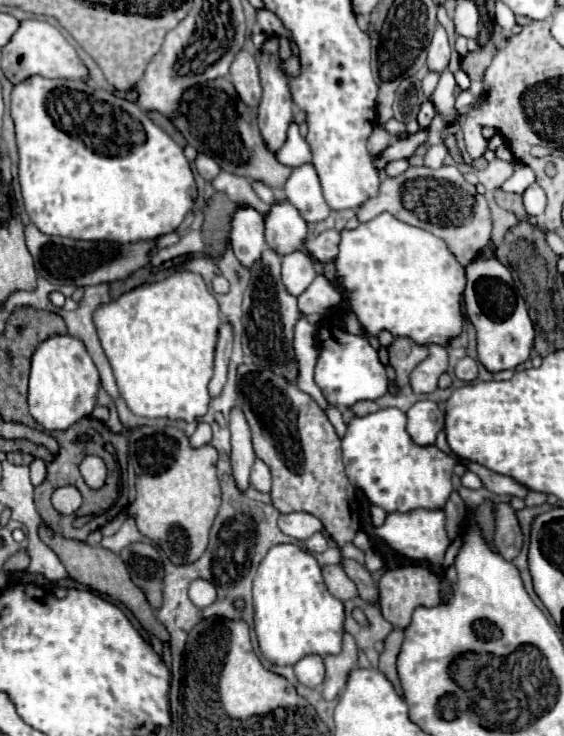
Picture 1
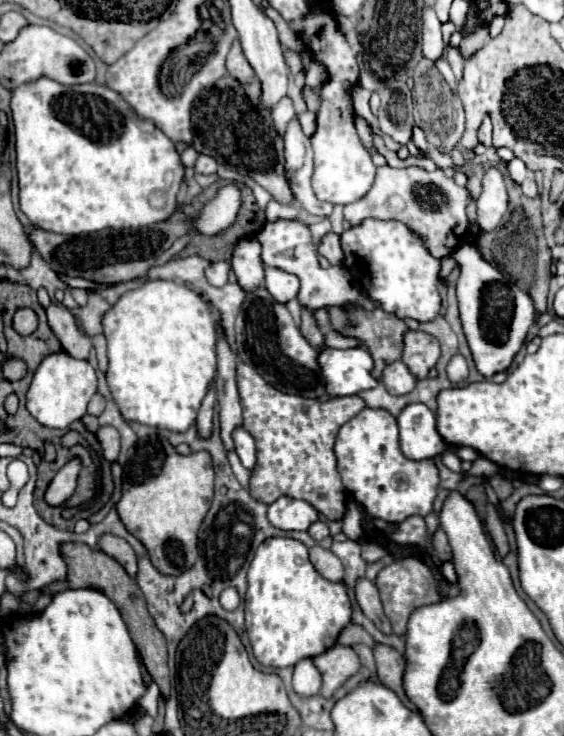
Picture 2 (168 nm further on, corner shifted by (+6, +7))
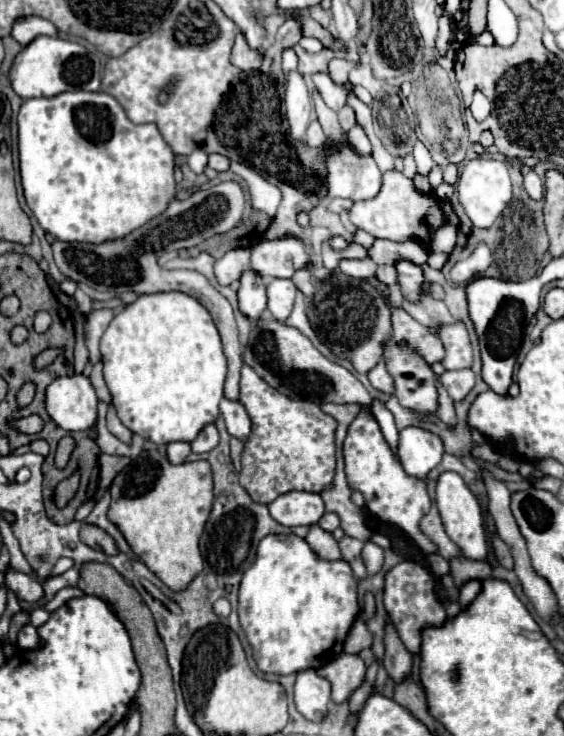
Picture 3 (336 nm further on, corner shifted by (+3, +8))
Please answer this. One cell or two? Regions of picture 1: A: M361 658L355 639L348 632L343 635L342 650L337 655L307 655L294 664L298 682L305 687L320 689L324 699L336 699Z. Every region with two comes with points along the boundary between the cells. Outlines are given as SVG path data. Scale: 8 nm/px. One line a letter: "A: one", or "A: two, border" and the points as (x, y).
A: two, border (323, 657), (324, 677), (320, 688)

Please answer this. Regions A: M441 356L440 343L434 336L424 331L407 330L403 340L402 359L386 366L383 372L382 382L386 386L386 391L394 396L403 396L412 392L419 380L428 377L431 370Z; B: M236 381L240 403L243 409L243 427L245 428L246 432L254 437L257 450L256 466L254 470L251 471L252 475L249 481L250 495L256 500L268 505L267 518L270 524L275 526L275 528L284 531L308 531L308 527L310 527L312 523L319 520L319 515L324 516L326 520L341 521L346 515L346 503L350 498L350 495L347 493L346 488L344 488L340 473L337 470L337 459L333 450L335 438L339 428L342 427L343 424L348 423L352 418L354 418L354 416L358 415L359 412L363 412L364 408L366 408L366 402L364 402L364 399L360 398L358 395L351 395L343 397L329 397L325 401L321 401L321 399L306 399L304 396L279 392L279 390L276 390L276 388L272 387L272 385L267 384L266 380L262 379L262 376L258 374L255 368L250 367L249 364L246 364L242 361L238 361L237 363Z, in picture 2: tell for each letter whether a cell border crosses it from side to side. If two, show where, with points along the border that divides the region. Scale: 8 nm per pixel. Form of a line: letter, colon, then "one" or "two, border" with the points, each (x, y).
A: two, border (401, 360), (410, 370), (418, 380)
B: two, border (268, 505), (278, 497), (288, 495), (304, 499), (319, 514)

